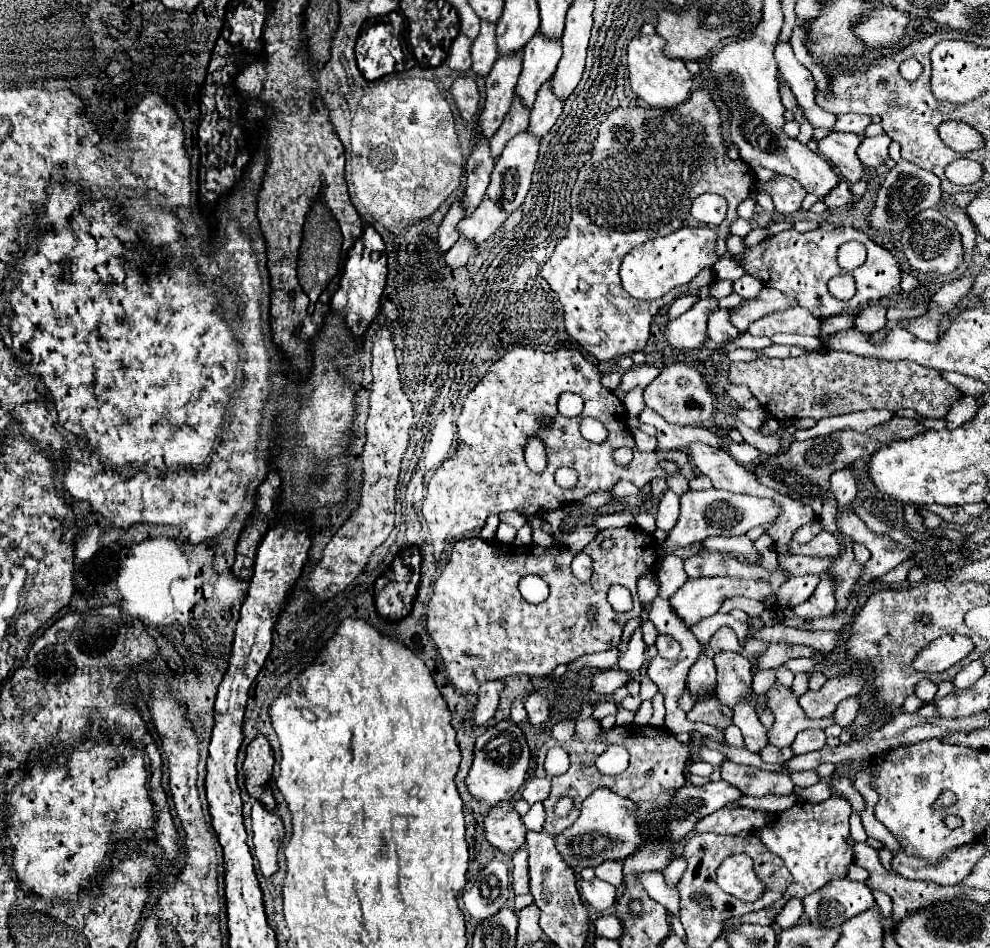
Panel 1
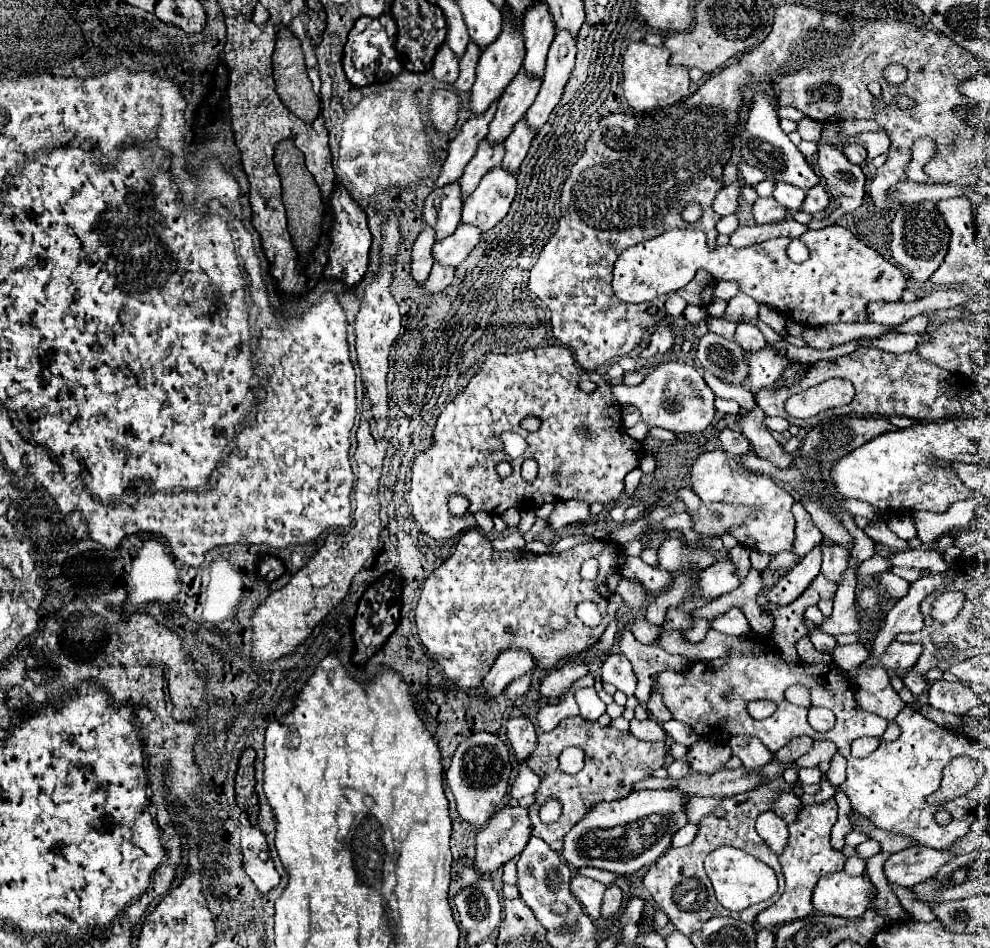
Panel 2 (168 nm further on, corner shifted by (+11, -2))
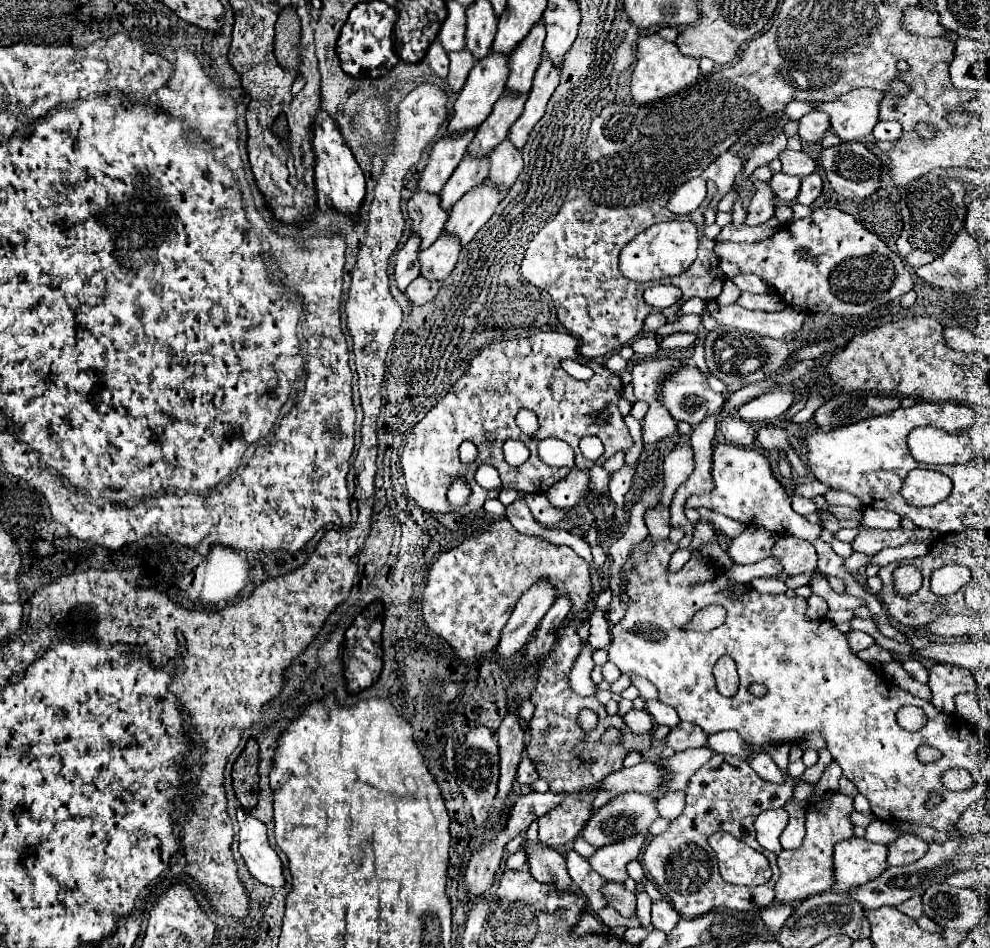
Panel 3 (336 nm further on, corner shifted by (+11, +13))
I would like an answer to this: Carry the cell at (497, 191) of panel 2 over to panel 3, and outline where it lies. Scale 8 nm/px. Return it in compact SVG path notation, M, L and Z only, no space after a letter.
M483 181L477 189L461 197L461 201L451 207L445 231L457 235L461 243L467 245L475 233L491 219L503 197L505 195L499 189L493 189L489 181Z

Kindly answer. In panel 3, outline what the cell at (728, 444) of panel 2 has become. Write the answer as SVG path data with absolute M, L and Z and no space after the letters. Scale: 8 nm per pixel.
M727 415L719 423L719 431L727 443L737 447L751 447L755 441L755 429L751 423L743 421L737 415Z

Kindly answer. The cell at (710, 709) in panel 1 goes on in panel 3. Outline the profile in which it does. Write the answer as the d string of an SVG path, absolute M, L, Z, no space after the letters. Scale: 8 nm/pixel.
M631 675L631 685L635 685L641 691L643 699L657 699L657 687L653 683L647 683L643 677Z

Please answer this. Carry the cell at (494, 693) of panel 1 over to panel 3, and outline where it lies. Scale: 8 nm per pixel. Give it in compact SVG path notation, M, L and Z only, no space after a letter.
M539 583L525 591L501 631L501 641L495 647L495 655L499 659L513 659L517 653L521 653L521 649L529 641L529 635L537 629L539 621L551 609L553 603L555 589L549 583Z

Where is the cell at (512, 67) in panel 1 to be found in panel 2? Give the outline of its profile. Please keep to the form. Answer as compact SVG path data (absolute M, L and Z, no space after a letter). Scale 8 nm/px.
M493 104L493 108L489 108L489 112L485 112L485 116L473 116L473 118L469 118L461 126L459 134L449 142L449 146L447 146L447 158L441 164L439 178L435 180L437 188L453 184L453 182L457 182L461 178L463 168L467 166L467 162L473 158L473 154L477 150L477 144L487 136L487 128L489 128L489 122L493 120L495 108L497 106Z

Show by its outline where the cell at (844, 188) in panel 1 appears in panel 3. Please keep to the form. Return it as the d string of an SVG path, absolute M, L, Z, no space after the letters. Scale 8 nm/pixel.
M811 173L809 177L803 177L803 181L801 181L801 191L799 191L797 201L799 201L801 205L811 205L811 203L819 197L821 185L823 185L823 181L821 181L821 175L819 175L819 173Z

